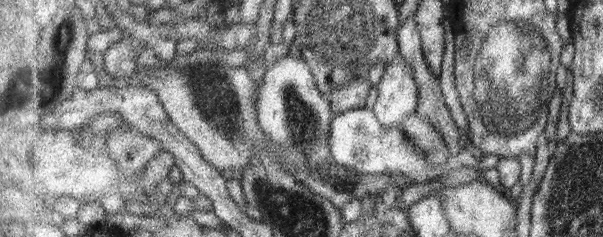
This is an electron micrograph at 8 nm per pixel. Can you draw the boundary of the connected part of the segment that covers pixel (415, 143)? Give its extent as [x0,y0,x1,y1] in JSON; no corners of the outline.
[330,108,450,182]

